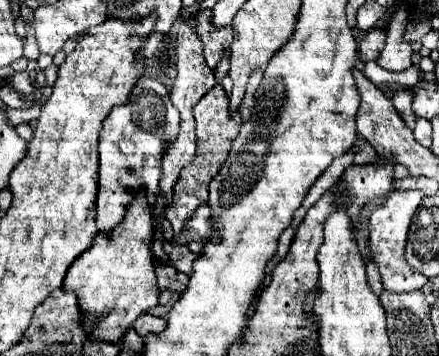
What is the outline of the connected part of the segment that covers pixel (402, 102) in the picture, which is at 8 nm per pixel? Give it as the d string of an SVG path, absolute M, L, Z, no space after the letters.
M408 87L408 89L398 89L398 91L394 91L390 97L392 97L392 103L394 103L394 107L396 107L396 111L400 113L400 117L408 117L408 113L412 113L410 111L410 107L412 107L412 97L414 97L416 93L414 93L414 87Z

